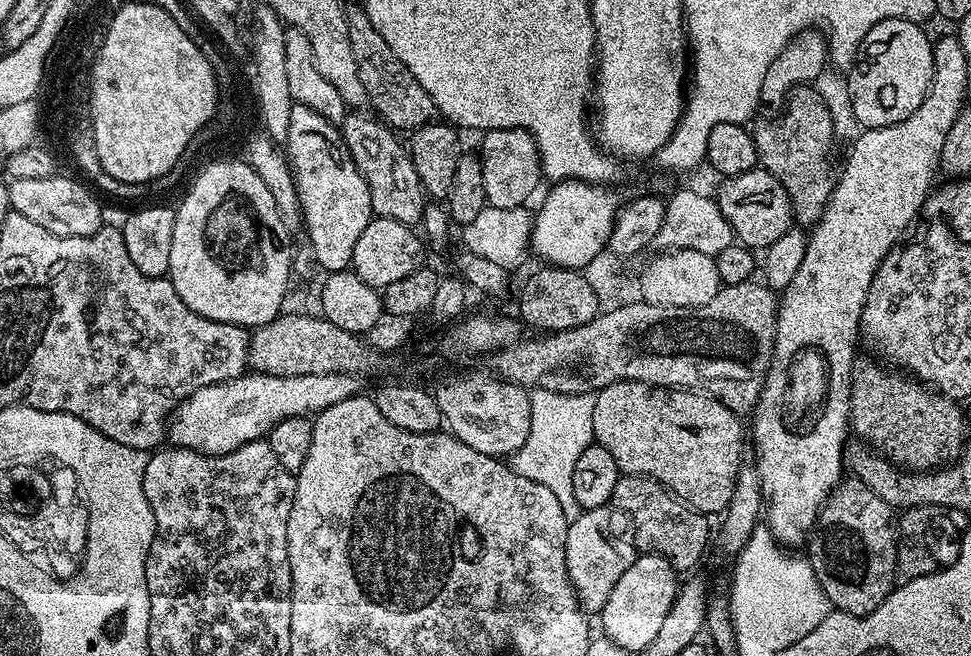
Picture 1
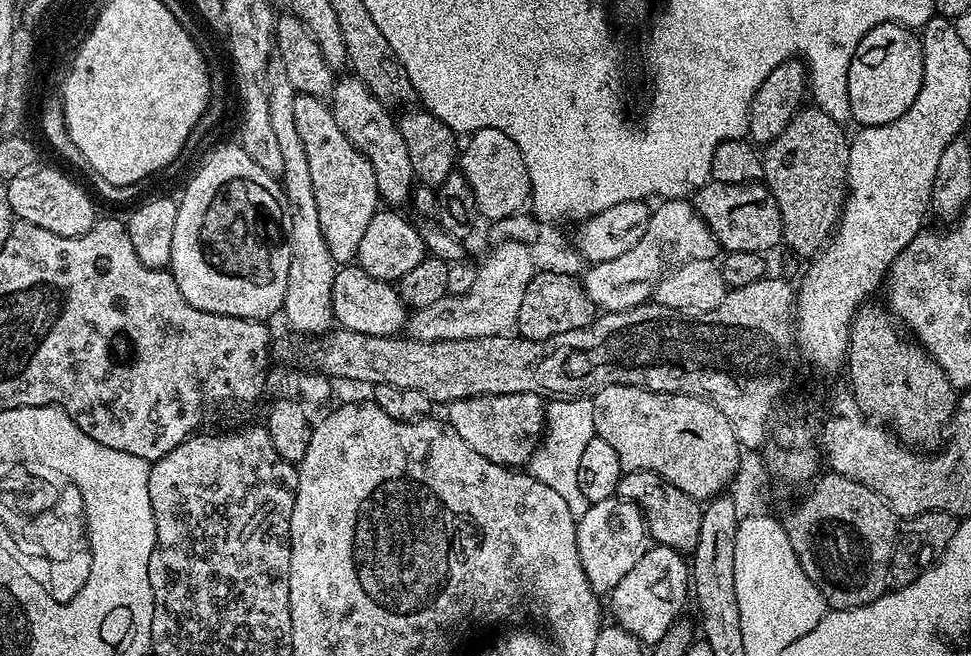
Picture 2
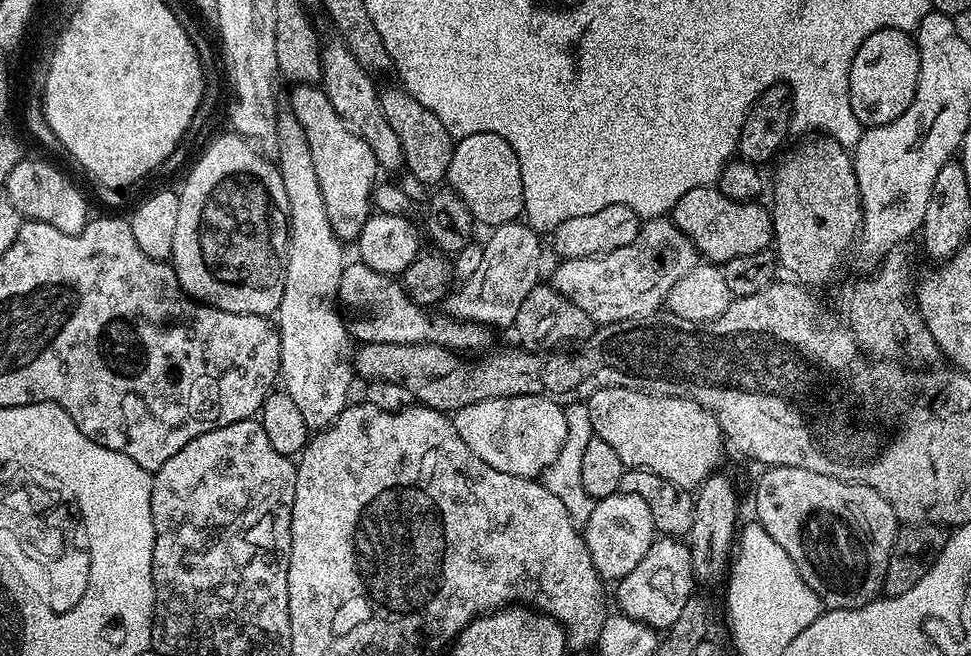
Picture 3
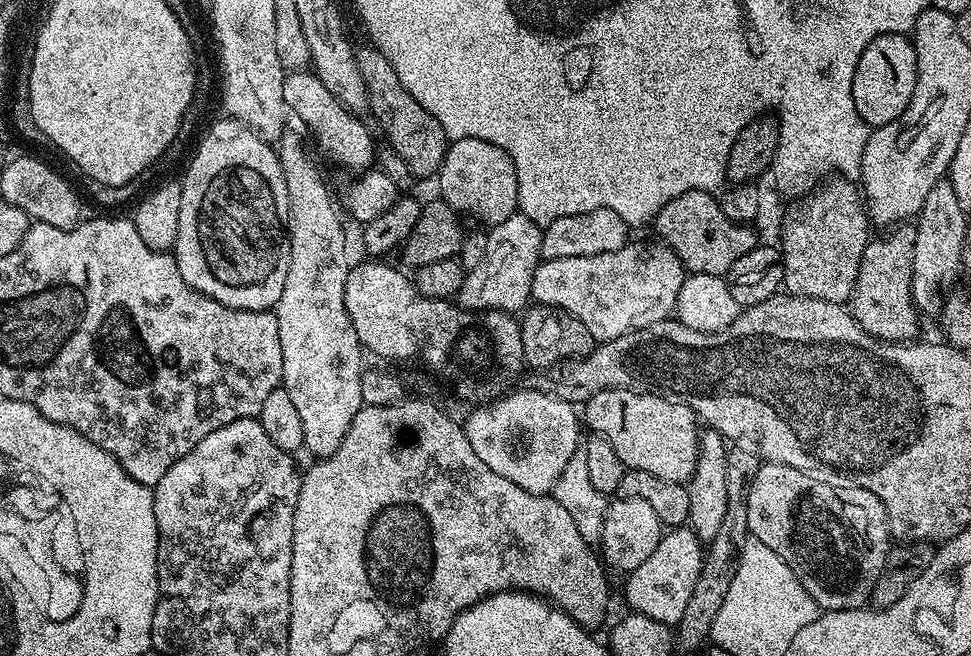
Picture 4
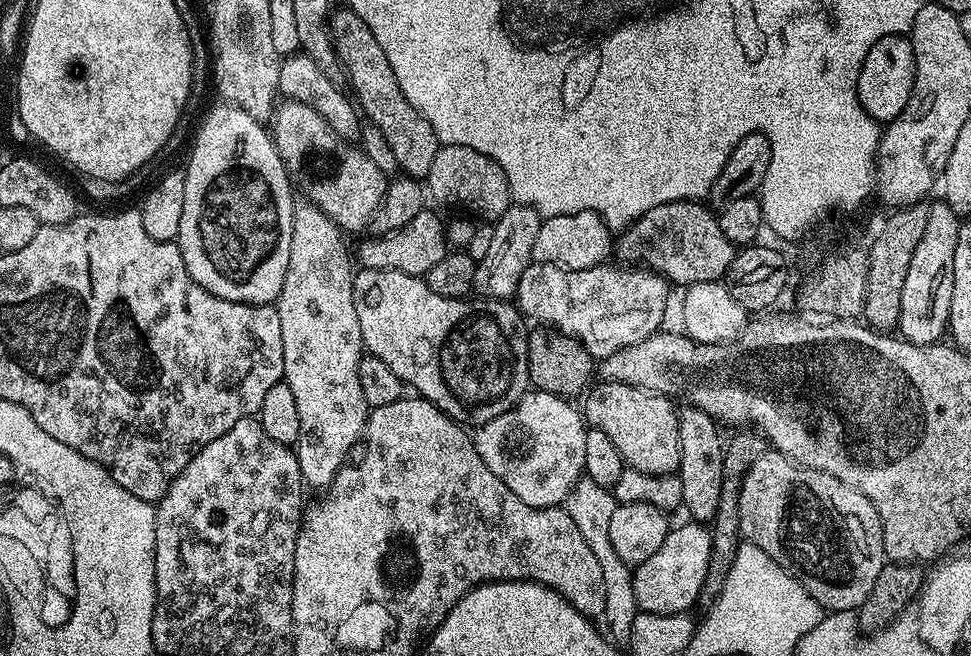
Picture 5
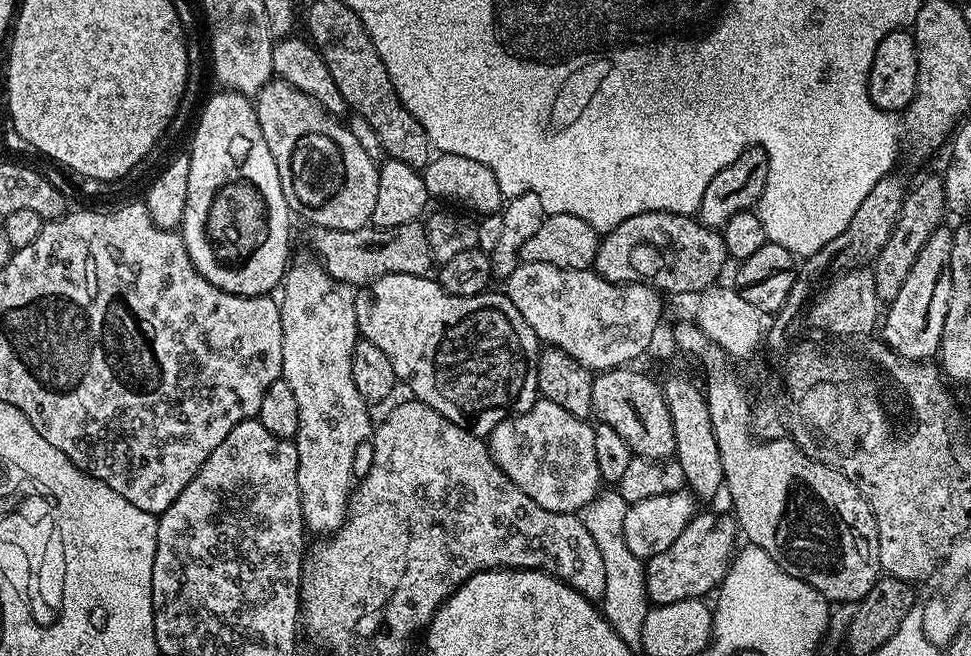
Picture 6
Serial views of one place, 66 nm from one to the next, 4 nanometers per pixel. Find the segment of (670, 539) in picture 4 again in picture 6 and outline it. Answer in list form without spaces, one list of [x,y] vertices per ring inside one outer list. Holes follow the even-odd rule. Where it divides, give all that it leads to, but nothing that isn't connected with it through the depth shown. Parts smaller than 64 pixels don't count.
[[[697,511],[686,530],[678,534],[678,539],[667,550],[646,561],[644,577],[649,601],[653,605],[669,604],[699,600],[707,597],[707,592],[715,593],[728,572],[728,565],[732,563],[737,547],[736,536],[738,540],[738,525],[731,515],[719,516],[716,512]]]

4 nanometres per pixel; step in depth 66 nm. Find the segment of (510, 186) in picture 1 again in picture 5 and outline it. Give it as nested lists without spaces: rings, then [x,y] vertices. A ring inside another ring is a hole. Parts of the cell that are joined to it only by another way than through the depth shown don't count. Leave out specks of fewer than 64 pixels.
[[[441,145],[428,171],[426,186],[431,197],[433,194],[442,202],[462,206],[470,210],[471,215],[480,216],[486,222],[499,220],[513,201],[509,194],[509,180],[496,160],[466,146]]]

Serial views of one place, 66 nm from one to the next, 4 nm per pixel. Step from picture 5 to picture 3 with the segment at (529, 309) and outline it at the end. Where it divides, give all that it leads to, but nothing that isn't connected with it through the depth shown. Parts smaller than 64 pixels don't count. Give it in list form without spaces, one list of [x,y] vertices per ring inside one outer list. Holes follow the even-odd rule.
[[[648,218],[640,225],[638,238],[630,246],[601,252],[599,256],[579,256],[559,261],[550,283],[570,302],[582,306],[590,314],[593,325],[613,324],[630,318],[642,318],[661,311],[670,290],[678,278],[701,263],[691,238],[682,234],[677,224],[668,218]]]

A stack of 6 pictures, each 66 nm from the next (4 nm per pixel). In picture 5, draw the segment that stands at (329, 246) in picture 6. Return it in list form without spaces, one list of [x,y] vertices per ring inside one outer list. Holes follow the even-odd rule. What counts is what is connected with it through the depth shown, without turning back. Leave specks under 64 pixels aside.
[[[425,210],[414,214],[406,226],[402,226],[393,232],[369,235],[369,240],[364,240],[354,248],[354,256],[360,259],[360,268],[373,268],[374,270],[398,270],[402,274],[410,274],[421,278],[427,277],[430,270],[434,270],[437,262],[448,255],[450,245],[445,235],[445,221],[440,221],[440,216],[431,210]]]

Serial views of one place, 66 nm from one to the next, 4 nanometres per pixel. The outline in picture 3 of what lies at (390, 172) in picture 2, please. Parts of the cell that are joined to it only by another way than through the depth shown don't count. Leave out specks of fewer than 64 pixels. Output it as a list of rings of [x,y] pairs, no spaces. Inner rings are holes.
[[[335,38],[323,45],[320,50],[322,58],[322,87],[326,98],[330,98],[330,106],[334,106],[334,110],[338,110],[338,114],[353,132],[363,138],[368,143],[370,150],[374,150],[377,165],[381,169],[384,168],[404,168],[404,155],[402,154],[402,142],[398,138],[398,134],[390,126],[390,122],[386,122],[386,114],[382,114],[382,106],[380,105],[380,92],[373,77],[367,68],[364,68],[358,62],[358,58],[354,58],[354,54],[344,45],[343,39]]]

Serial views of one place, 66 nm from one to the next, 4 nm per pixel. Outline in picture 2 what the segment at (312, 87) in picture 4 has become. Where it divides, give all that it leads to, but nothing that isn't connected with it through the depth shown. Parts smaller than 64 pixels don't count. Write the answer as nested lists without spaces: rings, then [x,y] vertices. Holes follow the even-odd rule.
[[[298,94],[294,98],[294,123],[306,150],[306,163],[310,166],[322,238],[326,238],[326,246],[337,265],[351,265],[358,254],[358,245],[362,243],[362,233],[382,204],[374,166],[370,166],[368,157],[354,147],[346,134],[342,134],[338,122],[334,122],[331,107],[321,97]]]

